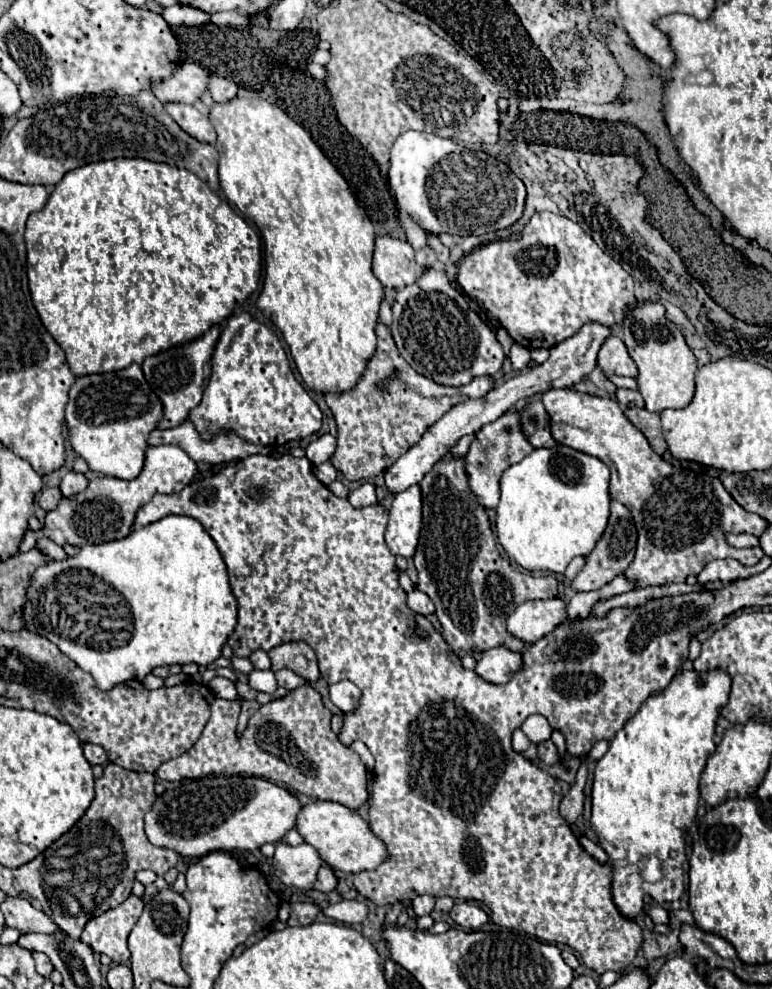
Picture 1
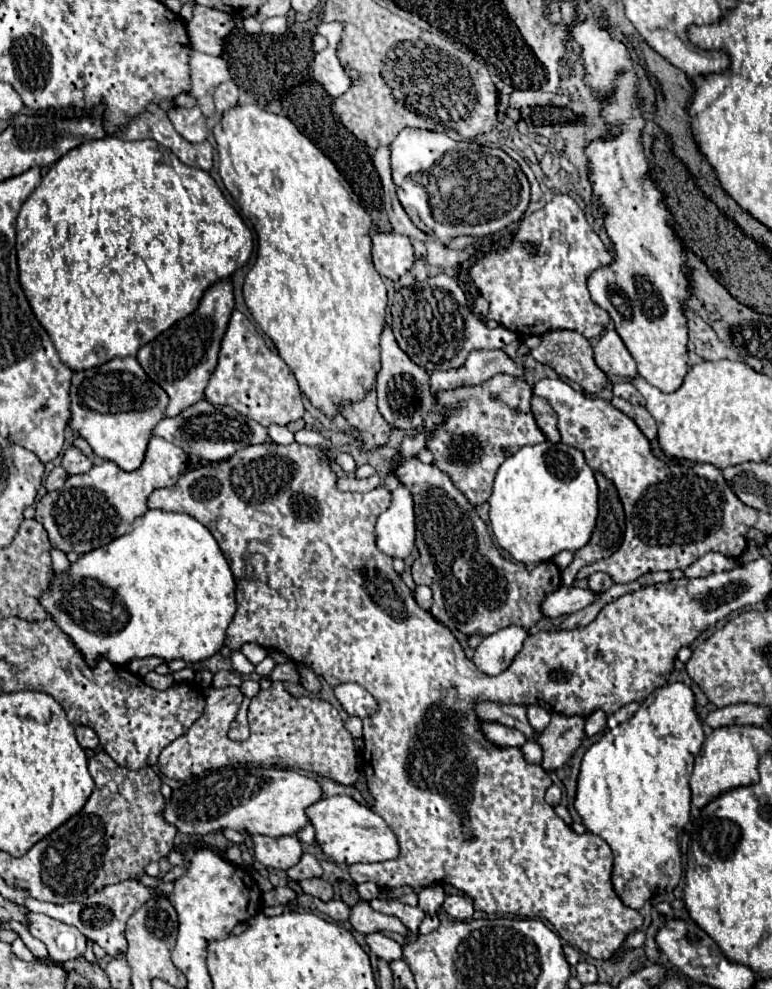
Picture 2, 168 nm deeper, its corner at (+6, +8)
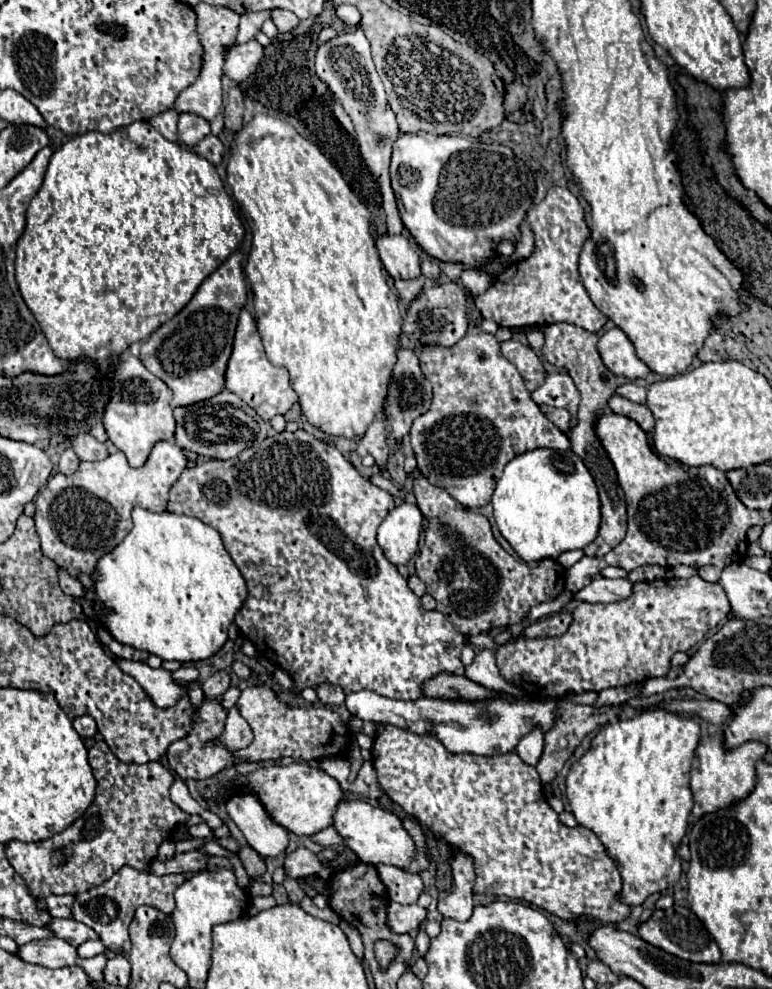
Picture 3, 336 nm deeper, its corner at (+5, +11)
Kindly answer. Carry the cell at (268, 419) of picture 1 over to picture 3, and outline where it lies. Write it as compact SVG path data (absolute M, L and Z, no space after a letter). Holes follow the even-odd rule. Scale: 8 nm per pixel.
M242 308L240 318L238 318L238 328L234 334L234 344L232 344L232 356L226 366L224 388L238 394L250 408L258 412L258 416L264 422L270 422L270 418L274 418L276 414L286 414L294 404L298 404L298 396L290 386L288 370L270 364L270 360L266 358L260 334L256 330L256 322L246 308Z

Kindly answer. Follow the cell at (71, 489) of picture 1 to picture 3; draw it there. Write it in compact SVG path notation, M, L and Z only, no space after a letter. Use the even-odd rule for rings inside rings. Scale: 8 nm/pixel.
M78 434L72 438L72 450L76 452L76 456L80 460L88 460L88 462L94 462L94 460L104 460L108 456L108 450L102 442L94 440L90 434Z

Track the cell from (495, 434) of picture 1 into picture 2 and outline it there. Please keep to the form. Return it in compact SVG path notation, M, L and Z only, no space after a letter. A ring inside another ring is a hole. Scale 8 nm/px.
M499 373L479 385L461 385L437 393L447 409L443 423L429 433L425 445L433 453L433 465L441 469L471 505L481 505L493 491L493 479L501 463L523 445L543 443L547 437L531 413L531 385L525 379Z

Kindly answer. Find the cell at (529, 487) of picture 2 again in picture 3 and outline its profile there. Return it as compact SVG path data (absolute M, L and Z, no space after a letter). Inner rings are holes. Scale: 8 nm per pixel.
M536 448L510 460L500 480L496 482L492 506L500 534L508 540L508 544L524 562L538 562L544 558L556 560L568 550L584 548L596 538L600 526L600 500L594 478L590 476L580 456L576 456L572 450L556 452L550 448Z

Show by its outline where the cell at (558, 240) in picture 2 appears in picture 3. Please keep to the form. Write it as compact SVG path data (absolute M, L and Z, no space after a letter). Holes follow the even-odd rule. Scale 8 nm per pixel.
M552 186L546 198L528 210L526 216L532 234L534 250L528 258L508 266L496 276L494 284L474 298L484 318L492 318L504 328L546 326L554 322L568 322L588 332L600 332L606 324L606 316L592 304L578 272L580 248L590 236L590 228L584 220L584 210L578 198L568 188Z

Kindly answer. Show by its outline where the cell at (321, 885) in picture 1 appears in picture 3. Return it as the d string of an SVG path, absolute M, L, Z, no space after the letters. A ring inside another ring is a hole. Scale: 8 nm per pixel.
M298 848L292 854L288 854L284 860L284 870L290 878L304 878L310 874L316 874L326 882L332 878L332 872L334 872L332 868L324 866L318 860L318 856L314 852L310 852L308 848Z

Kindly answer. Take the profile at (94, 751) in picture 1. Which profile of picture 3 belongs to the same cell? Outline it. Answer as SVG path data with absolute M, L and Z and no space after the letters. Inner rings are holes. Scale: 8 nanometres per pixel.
M78 716L74 718L74 730L80 734L82 740L86 738L94 738L96 736L96 722L90 716Z

